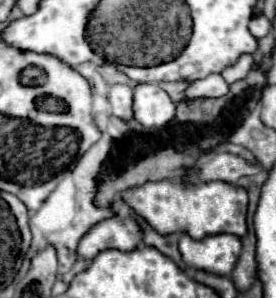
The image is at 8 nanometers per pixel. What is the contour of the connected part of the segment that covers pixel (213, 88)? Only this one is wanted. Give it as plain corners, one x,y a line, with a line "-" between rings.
213,73
205,79
189,83
185,89
185,101
195,101
195,99
207,99
207,97
223,97
229,93
229,83
219,73

